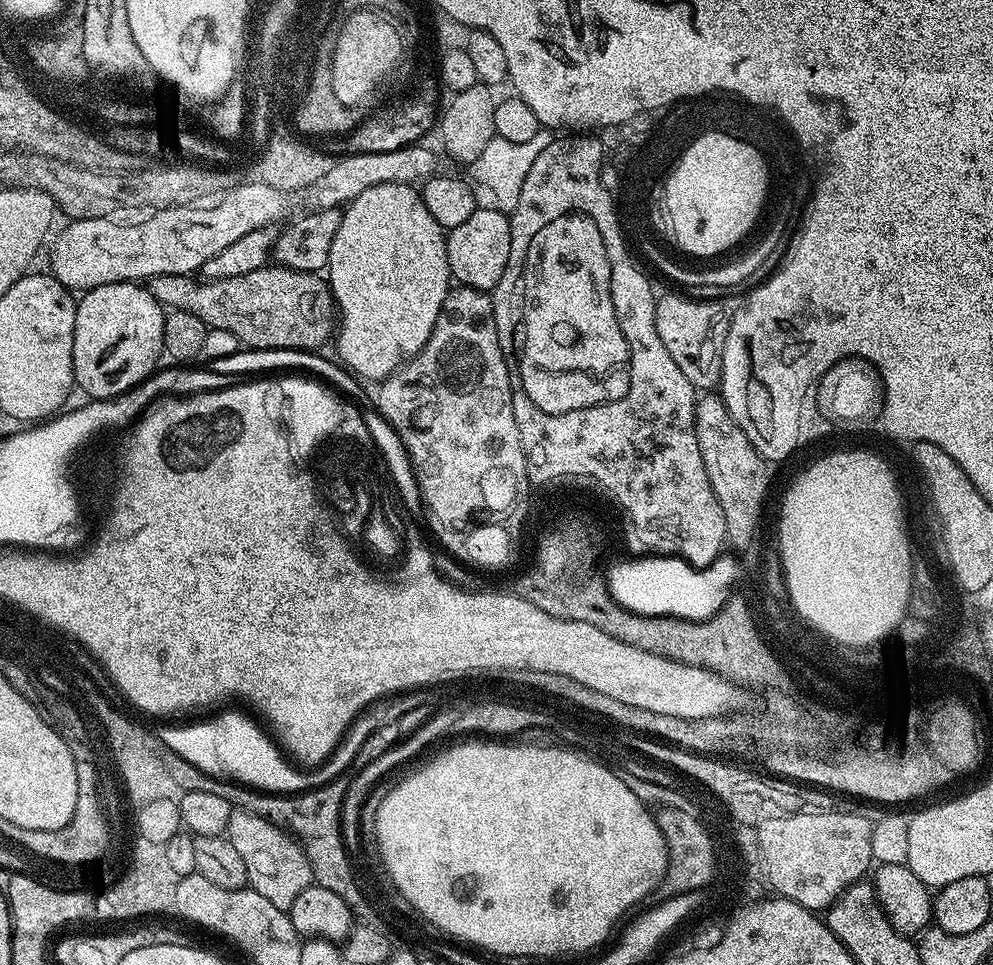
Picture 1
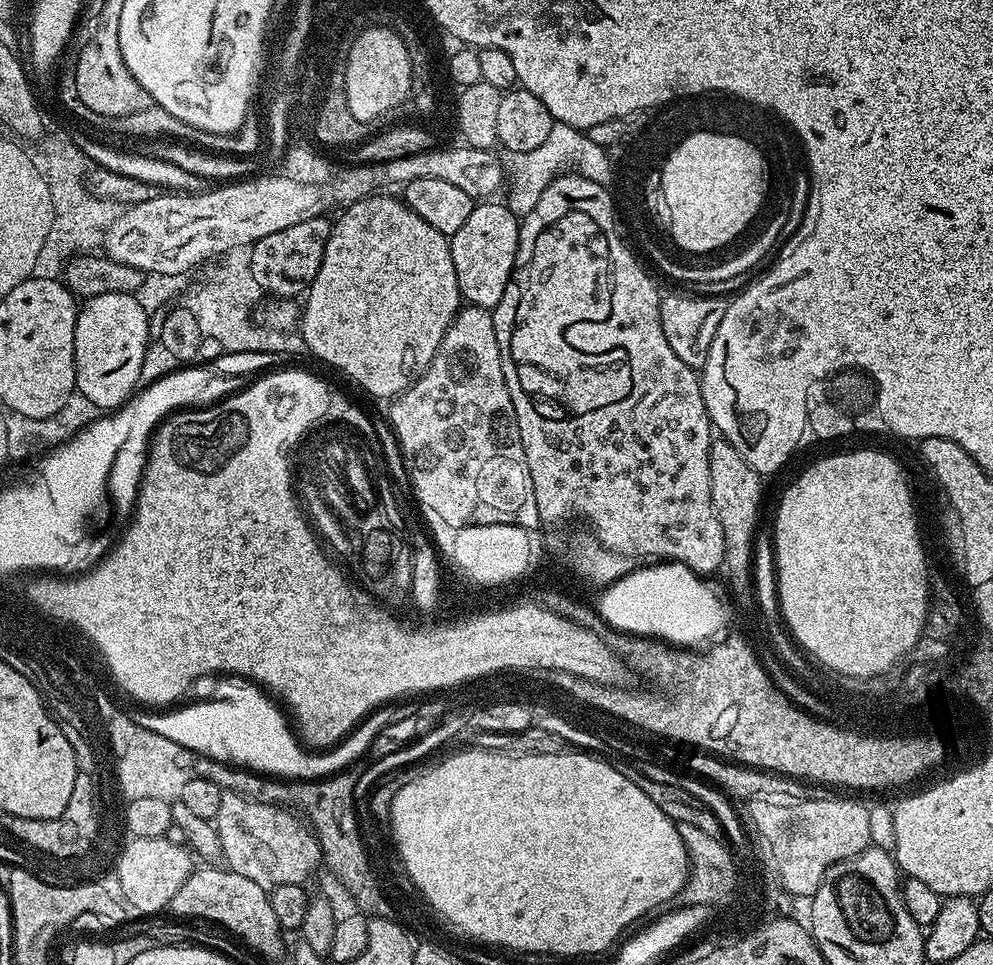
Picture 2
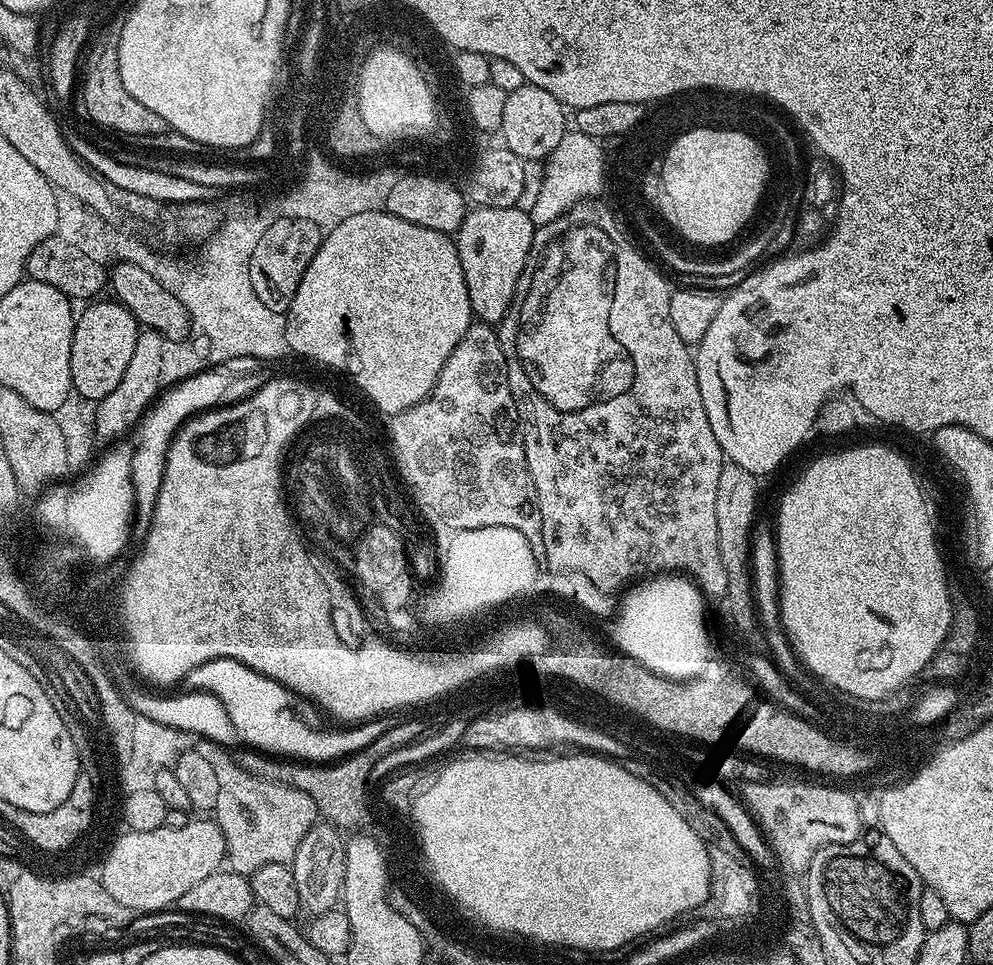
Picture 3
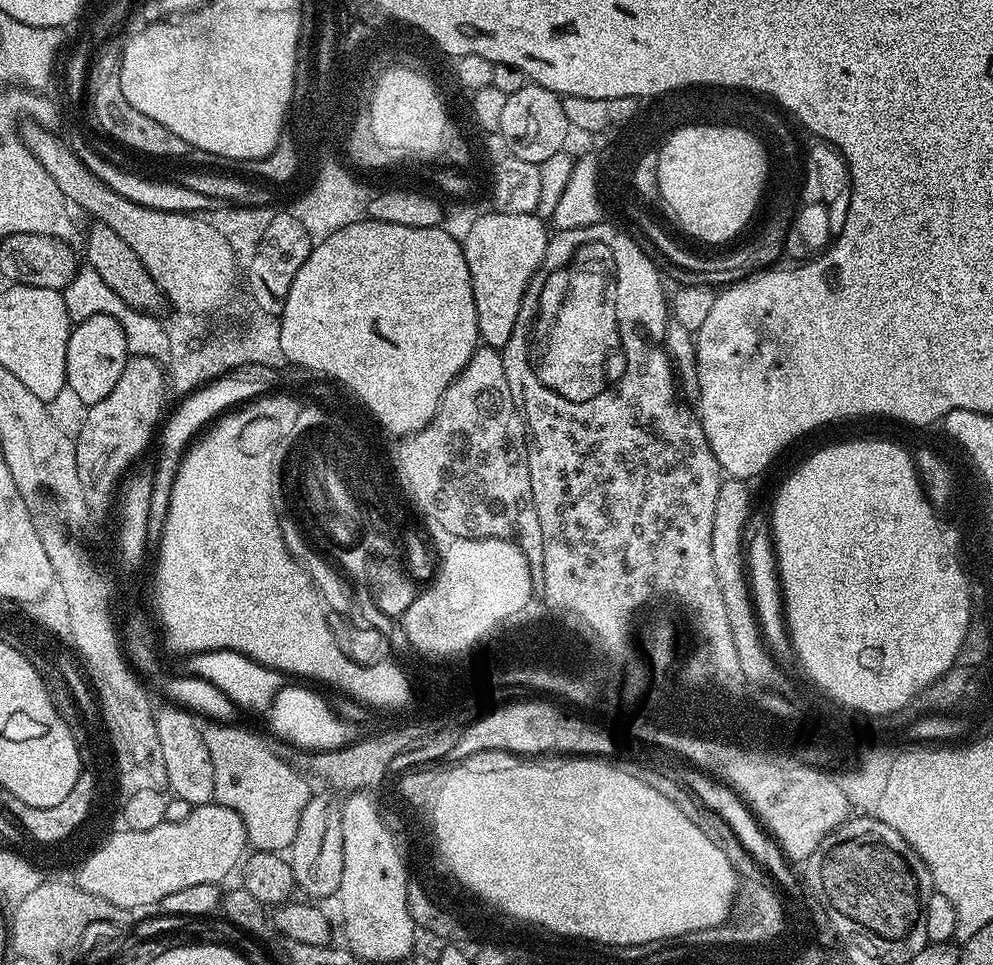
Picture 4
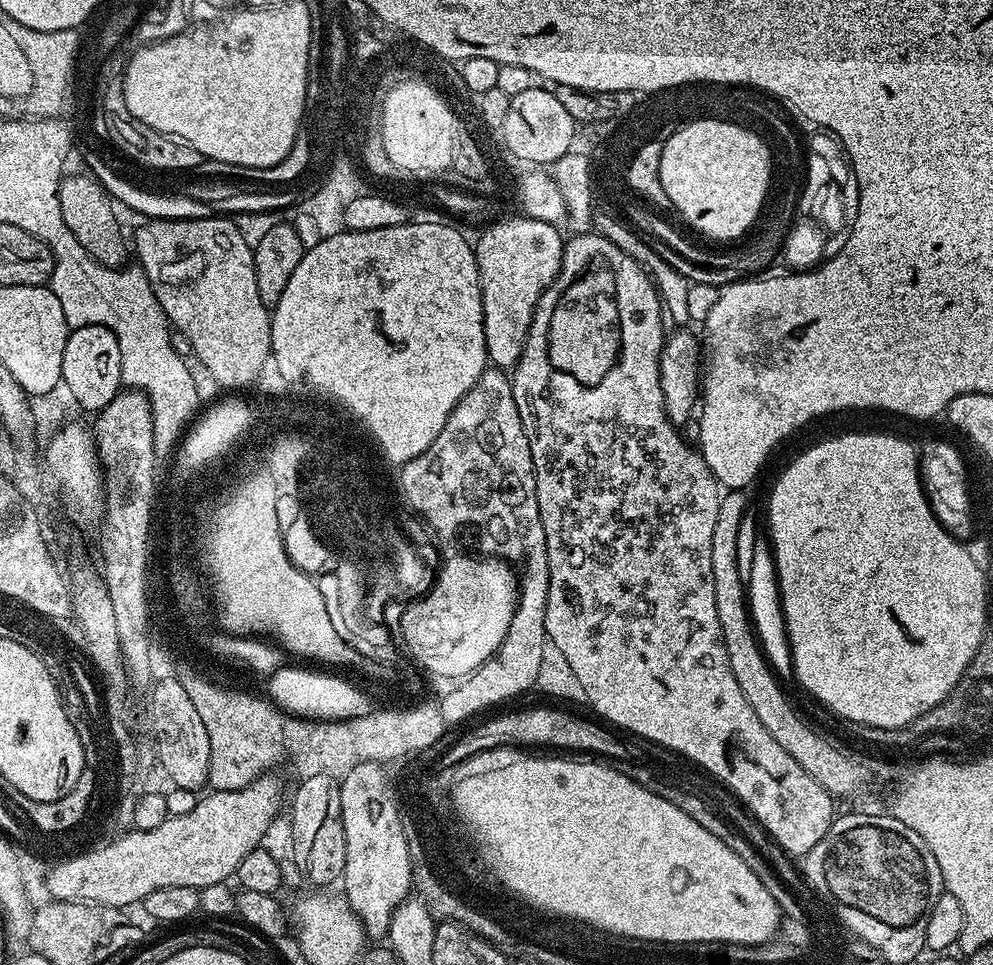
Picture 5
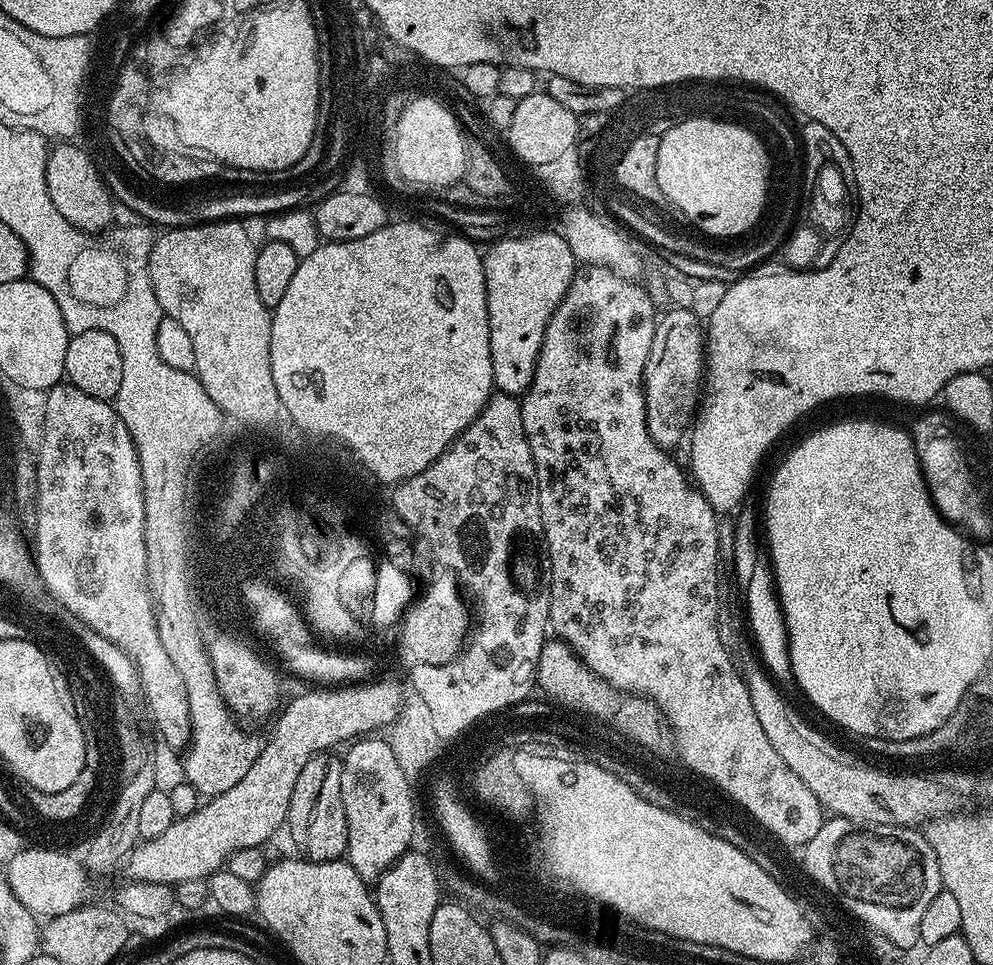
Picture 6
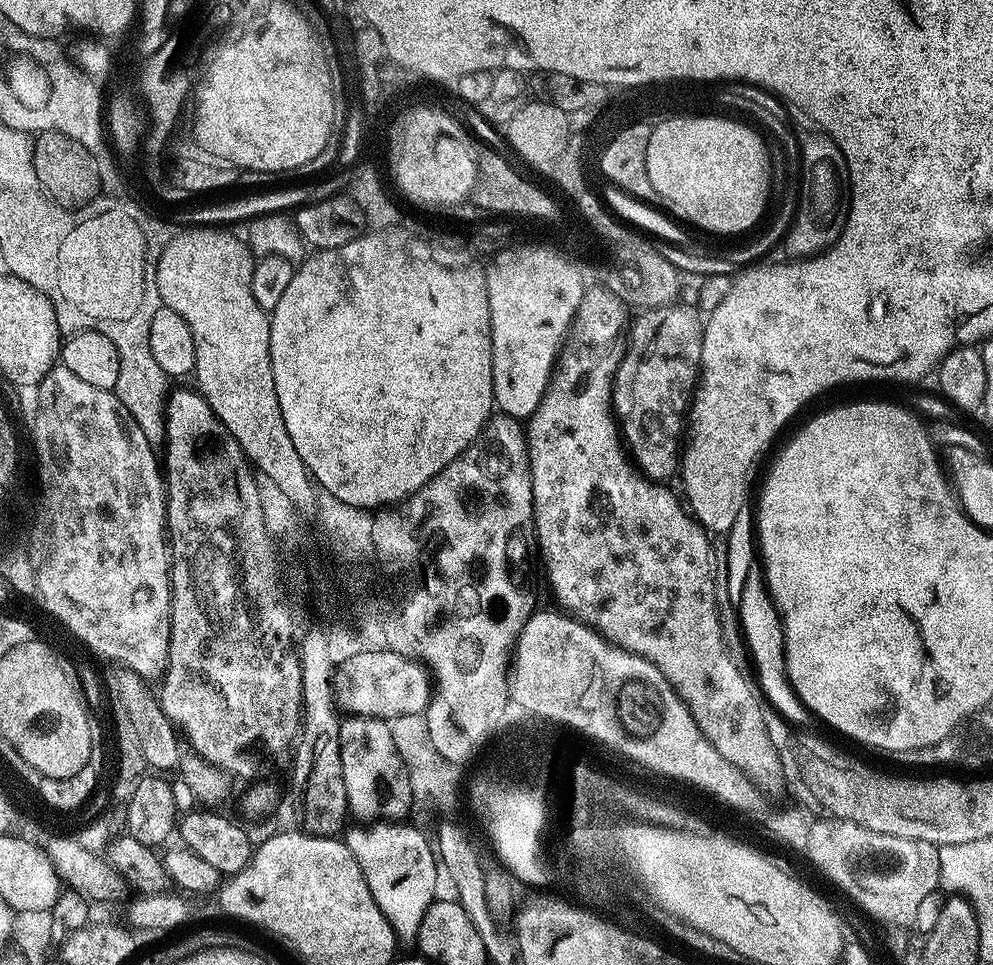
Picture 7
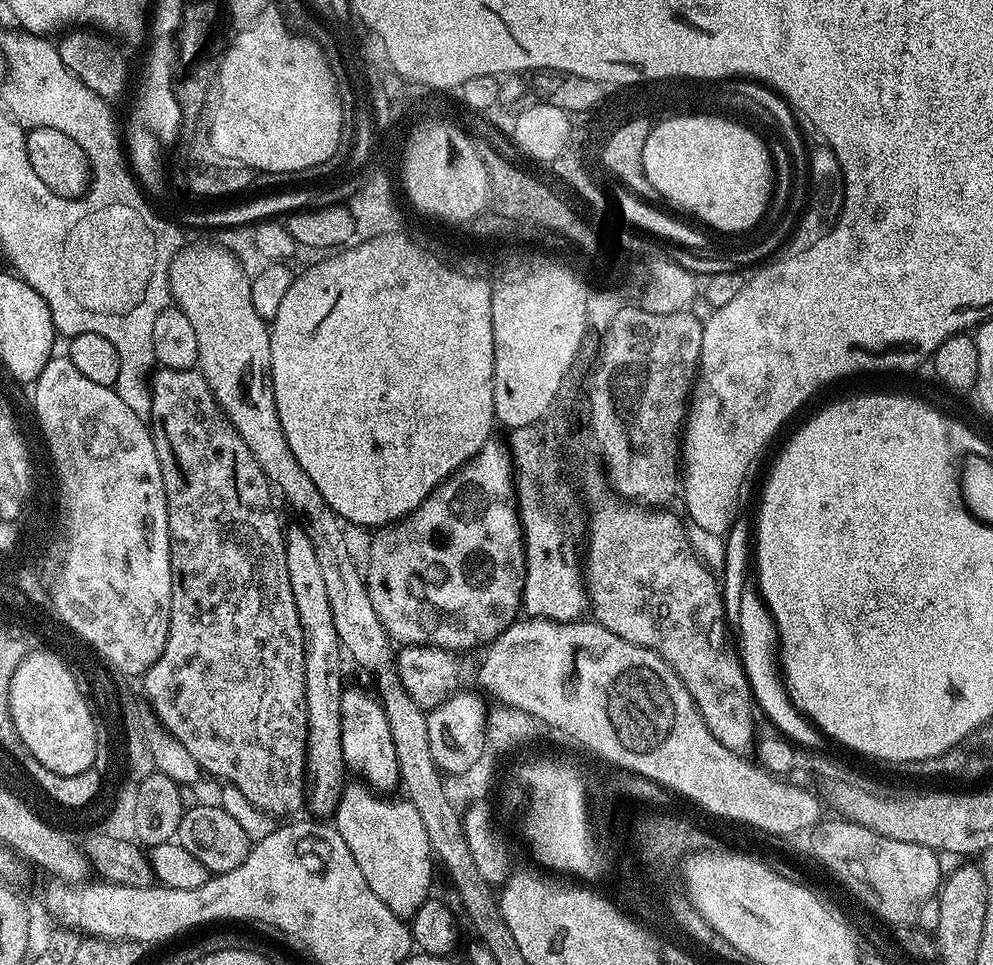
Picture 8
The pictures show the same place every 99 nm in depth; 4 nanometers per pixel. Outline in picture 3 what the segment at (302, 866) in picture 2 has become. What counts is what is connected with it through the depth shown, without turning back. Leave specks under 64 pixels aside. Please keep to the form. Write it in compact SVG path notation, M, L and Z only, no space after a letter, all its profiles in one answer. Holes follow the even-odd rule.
M208 742L204 746L202 753L218 776L219 793L214 819L224 835L227 867L234 872L250 874L260 866L270 866L270 862L291 865L302 838L305 838L307 832L317 823L318 813L314 798L310 798L310 794L302 790L294 790L290 786L267 780L266 777L259 776L255 772L249 772L239 759L235 760L228 753L231 751L225 750L219 743Z

